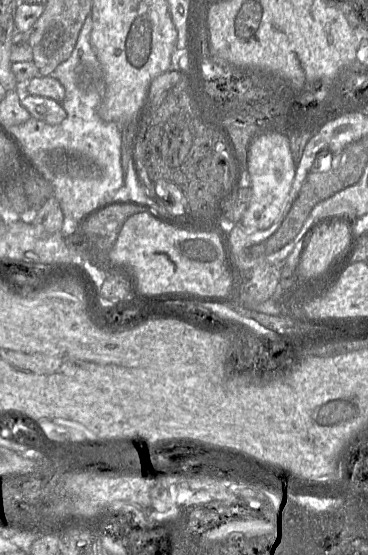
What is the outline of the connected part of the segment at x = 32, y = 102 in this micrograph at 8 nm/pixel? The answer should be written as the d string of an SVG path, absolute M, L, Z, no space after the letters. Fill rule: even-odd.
M18 83L16 90L21 104L29 111L32 117L50 125L60 124L66 118L66 111L60 102L47 97L29 94Z

